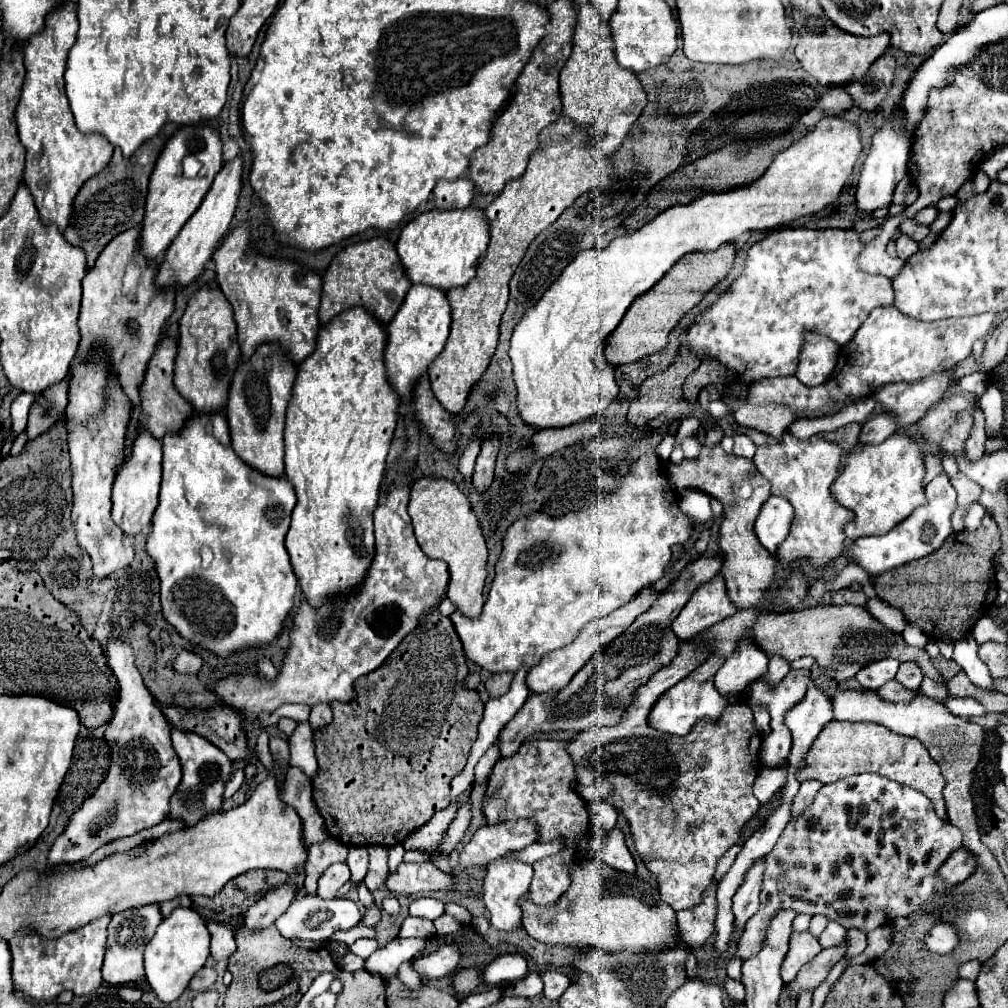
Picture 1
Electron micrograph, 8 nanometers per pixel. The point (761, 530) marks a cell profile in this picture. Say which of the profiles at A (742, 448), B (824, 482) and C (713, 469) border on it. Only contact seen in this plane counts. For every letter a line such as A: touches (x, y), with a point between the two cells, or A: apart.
A: apart
B: touches (791, 520)
C: touches (754, 529)

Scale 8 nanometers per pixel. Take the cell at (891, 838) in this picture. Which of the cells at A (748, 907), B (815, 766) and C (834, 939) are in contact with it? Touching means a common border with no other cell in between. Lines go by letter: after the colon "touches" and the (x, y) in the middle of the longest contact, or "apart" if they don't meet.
A: touches (759, 894)
B: touches (896, 782)
C: touches (838, 924)

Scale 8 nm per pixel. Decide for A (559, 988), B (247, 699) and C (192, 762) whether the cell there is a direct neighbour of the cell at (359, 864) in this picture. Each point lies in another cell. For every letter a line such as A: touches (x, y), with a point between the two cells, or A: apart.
A: apart
B: apart
C: apart

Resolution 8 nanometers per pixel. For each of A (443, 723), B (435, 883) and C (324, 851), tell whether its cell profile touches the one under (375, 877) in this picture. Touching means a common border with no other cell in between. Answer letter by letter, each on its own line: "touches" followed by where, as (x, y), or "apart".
A: touches (378, 844)
B: touches (385, 878)
C: apart

